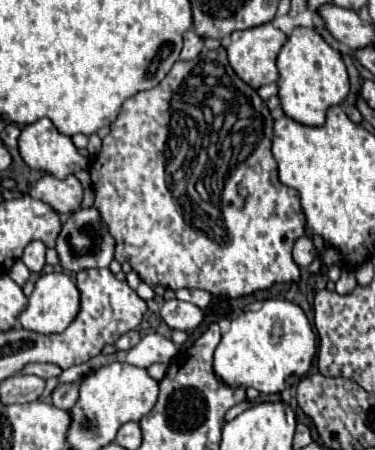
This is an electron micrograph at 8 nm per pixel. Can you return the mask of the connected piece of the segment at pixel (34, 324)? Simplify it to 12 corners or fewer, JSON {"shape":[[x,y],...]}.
{"shape":[[64,273],[36,281],[20,325],[62,333],[80,311],[80,291]]}

